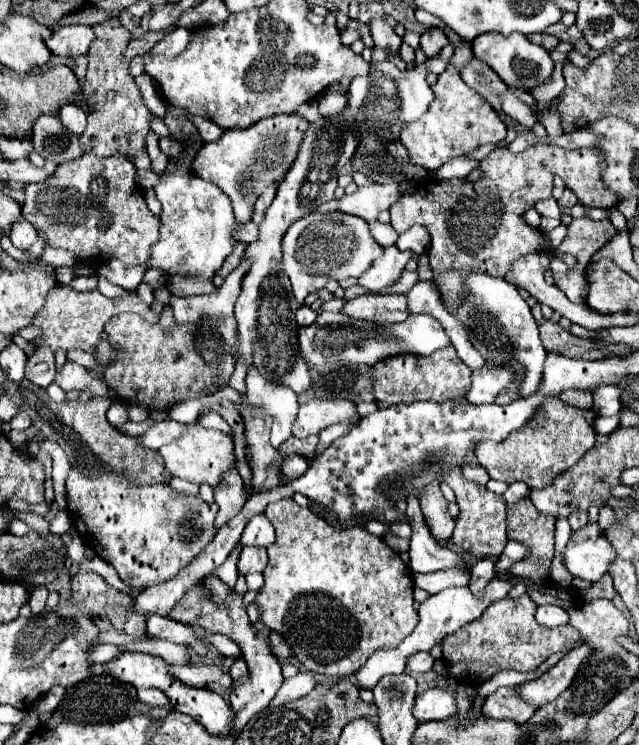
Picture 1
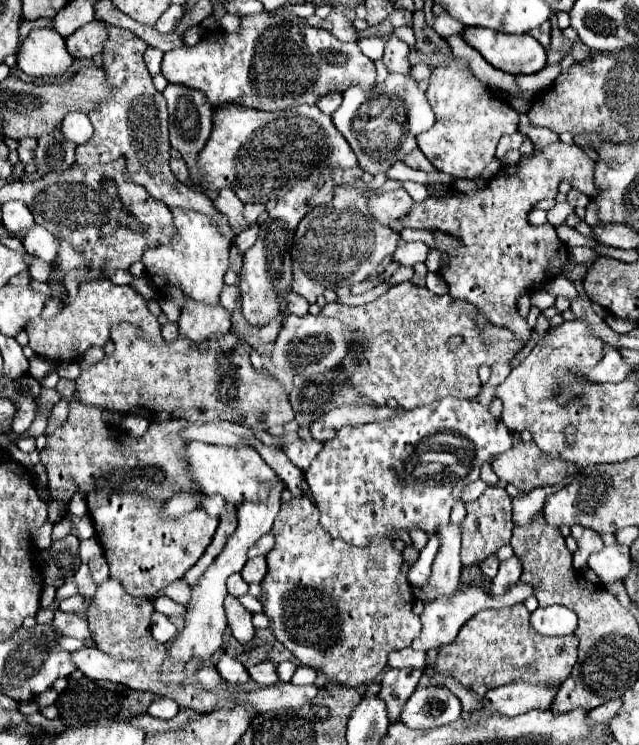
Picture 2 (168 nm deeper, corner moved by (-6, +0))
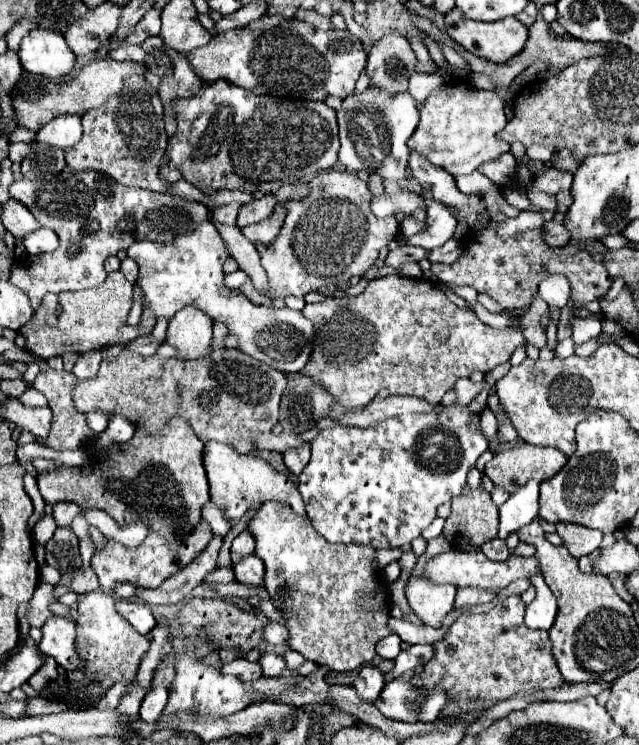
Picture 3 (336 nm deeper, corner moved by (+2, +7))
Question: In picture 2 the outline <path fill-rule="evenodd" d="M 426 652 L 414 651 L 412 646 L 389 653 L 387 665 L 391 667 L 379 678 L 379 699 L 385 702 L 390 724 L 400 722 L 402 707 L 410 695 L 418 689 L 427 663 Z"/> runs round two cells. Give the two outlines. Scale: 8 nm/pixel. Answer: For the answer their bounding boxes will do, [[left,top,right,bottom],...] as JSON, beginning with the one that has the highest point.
[[387,646,427,671],[379,668,424,724]]

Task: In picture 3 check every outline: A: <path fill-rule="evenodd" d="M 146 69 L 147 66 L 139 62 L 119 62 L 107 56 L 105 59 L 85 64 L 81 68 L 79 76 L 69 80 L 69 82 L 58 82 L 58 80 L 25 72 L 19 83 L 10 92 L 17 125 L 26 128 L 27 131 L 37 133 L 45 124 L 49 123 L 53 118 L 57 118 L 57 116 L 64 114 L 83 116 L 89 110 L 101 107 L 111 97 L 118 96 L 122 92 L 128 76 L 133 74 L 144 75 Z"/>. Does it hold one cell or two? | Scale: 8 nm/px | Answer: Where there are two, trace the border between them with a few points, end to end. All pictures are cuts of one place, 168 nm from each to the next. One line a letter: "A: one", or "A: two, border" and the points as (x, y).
A: one

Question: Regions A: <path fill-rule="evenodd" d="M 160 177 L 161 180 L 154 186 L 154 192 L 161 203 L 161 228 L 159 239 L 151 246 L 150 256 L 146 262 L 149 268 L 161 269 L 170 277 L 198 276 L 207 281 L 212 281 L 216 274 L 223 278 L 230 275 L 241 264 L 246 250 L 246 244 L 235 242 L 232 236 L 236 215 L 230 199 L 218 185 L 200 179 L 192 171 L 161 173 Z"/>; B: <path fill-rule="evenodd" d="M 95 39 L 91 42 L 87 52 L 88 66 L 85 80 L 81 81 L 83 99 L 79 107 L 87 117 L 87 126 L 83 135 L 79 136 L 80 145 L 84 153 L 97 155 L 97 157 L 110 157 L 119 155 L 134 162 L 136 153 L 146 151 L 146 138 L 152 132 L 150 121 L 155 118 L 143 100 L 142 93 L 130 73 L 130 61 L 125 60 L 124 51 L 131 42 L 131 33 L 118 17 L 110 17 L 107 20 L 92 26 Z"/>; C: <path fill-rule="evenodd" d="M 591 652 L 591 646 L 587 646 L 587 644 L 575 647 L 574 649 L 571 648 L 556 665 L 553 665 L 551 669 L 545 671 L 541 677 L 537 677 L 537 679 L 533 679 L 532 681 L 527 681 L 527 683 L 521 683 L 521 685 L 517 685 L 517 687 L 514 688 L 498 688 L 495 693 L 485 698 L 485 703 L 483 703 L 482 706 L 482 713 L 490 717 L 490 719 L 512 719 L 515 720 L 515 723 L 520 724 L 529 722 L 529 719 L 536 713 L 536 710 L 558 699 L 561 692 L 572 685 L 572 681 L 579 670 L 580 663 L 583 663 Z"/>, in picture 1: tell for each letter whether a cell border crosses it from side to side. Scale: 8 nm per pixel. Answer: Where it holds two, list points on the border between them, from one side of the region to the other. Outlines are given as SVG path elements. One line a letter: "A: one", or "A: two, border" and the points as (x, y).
A: two, border (236, 242), (232, 247), (232, 251), (222, 262), (217, 271), (218, 273)
B: one
C: two, border (514, 688), (515, 693), (524, 702), (536, 709)

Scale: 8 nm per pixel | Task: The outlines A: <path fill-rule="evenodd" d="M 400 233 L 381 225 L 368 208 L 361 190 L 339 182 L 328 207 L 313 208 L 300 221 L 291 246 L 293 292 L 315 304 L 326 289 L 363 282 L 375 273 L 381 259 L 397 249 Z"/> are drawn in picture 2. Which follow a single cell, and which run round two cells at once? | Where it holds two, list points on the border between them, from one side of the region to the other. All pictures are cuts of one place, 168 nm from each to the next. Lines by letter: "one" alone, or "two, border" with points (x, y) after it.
A: one

